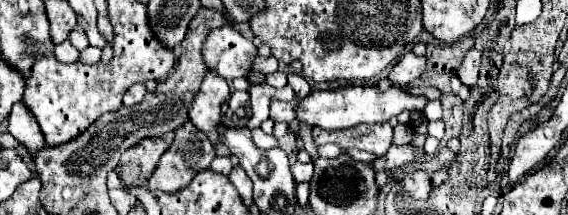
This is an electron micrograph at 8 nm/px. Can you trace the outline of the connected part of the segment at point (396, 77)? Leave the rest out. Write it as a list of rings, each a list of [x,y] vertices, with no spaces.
[[[407,52],[401,56],[401,60],[389,72],[389,80],[393,84],[407,86],[413,80],[417,80],[423,72],[425,72],[425,56],[417,56],[413,52]]]

